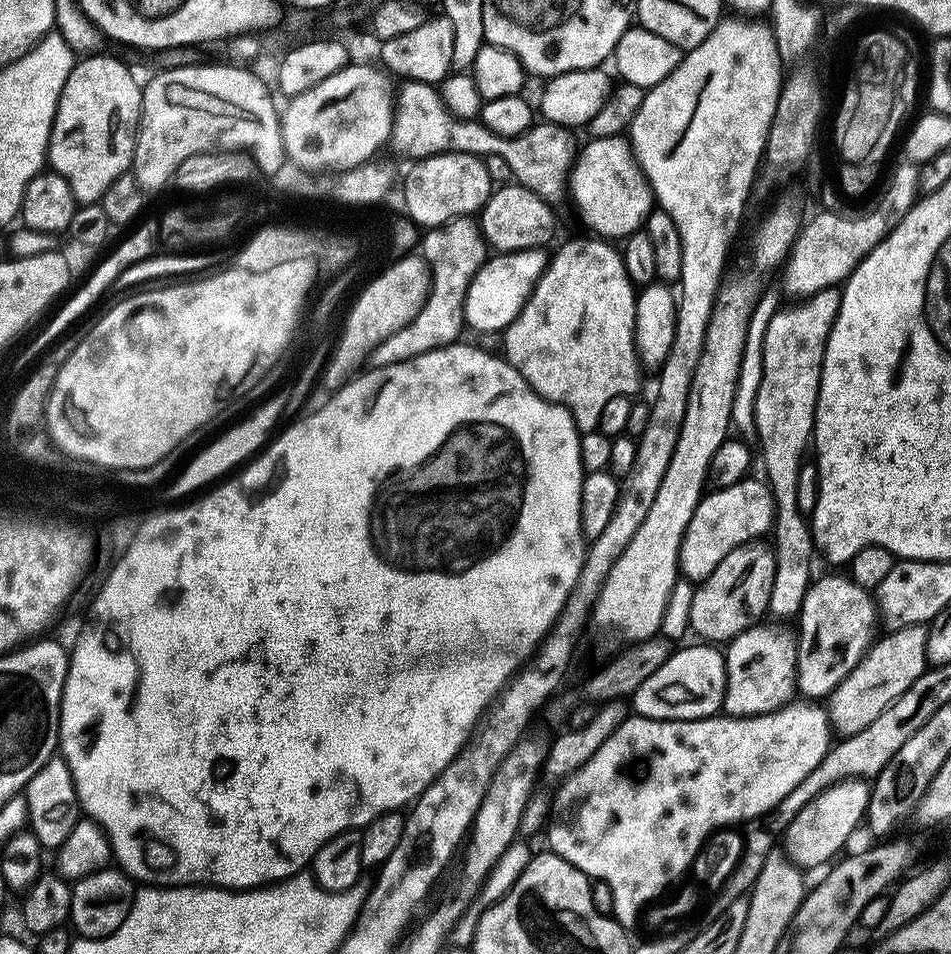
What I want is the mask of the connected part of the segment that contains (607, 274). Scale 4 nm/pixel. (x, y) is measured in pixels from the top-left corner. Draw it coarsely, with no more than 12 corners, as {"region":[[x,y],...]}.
{"region":[[609,241],[551,253],[509,364],[597,431],[640,388],[637,289]]}

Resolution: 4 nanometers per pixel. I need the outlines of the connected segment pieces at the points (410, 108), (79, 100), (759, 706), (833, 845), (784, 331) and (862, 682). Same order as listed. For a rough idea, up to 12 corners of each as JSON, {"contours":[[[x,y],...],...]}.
{"contours":[[[417,80],[394,96],[390,147],[506,158],[512,180],[556,202],[578,157],[571,131],[499,136],[458,120]],[[122,61],[73,67],[47,163],[77,205],[131,169],[141,81]],[[761,622],[727,645],[729,716],[797,695],[797,637]],[[843,780],[782,833],[796,868],[816,868],[865,819],[869,785]],[[841,289],[764,331],[756,391],[776,570],[768,612],[792,617],[813,579],[798,478],[816,426]],[[925,625],[879,637],[827,697],[837,737],[866,730],[926,671]]]}

